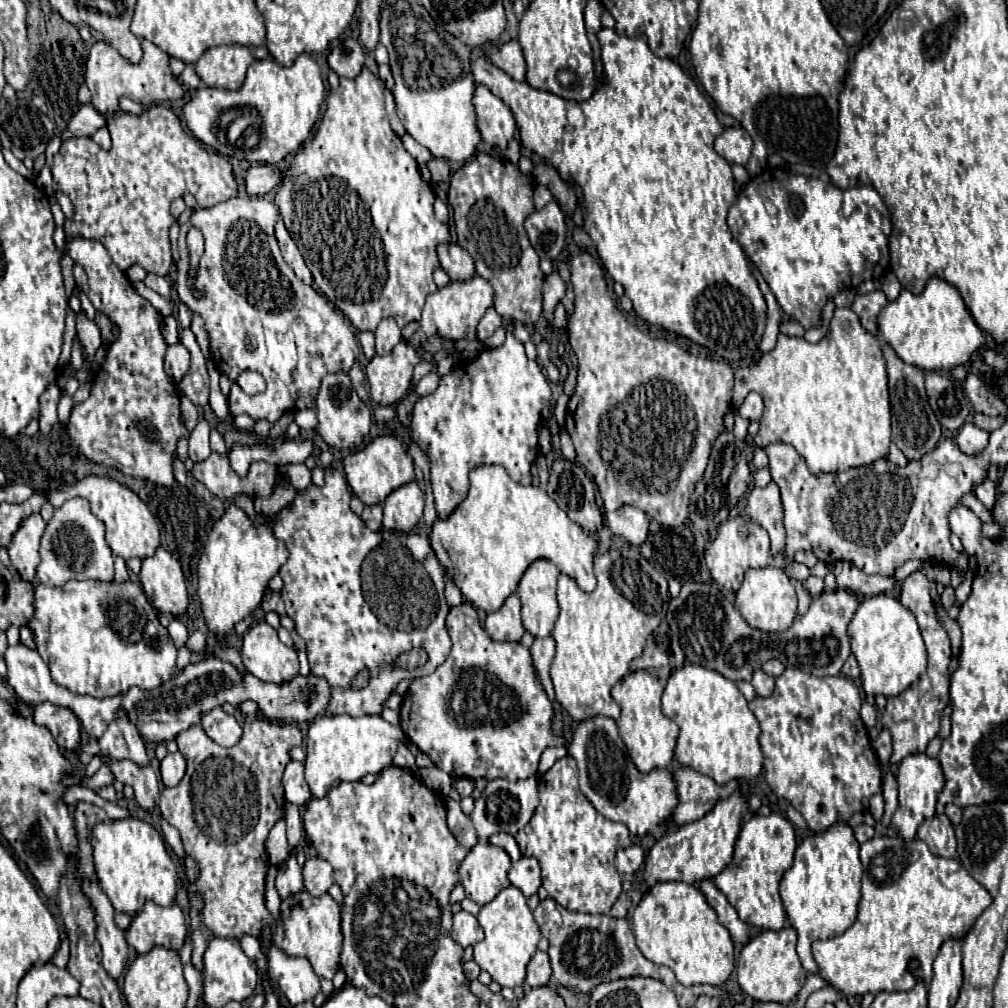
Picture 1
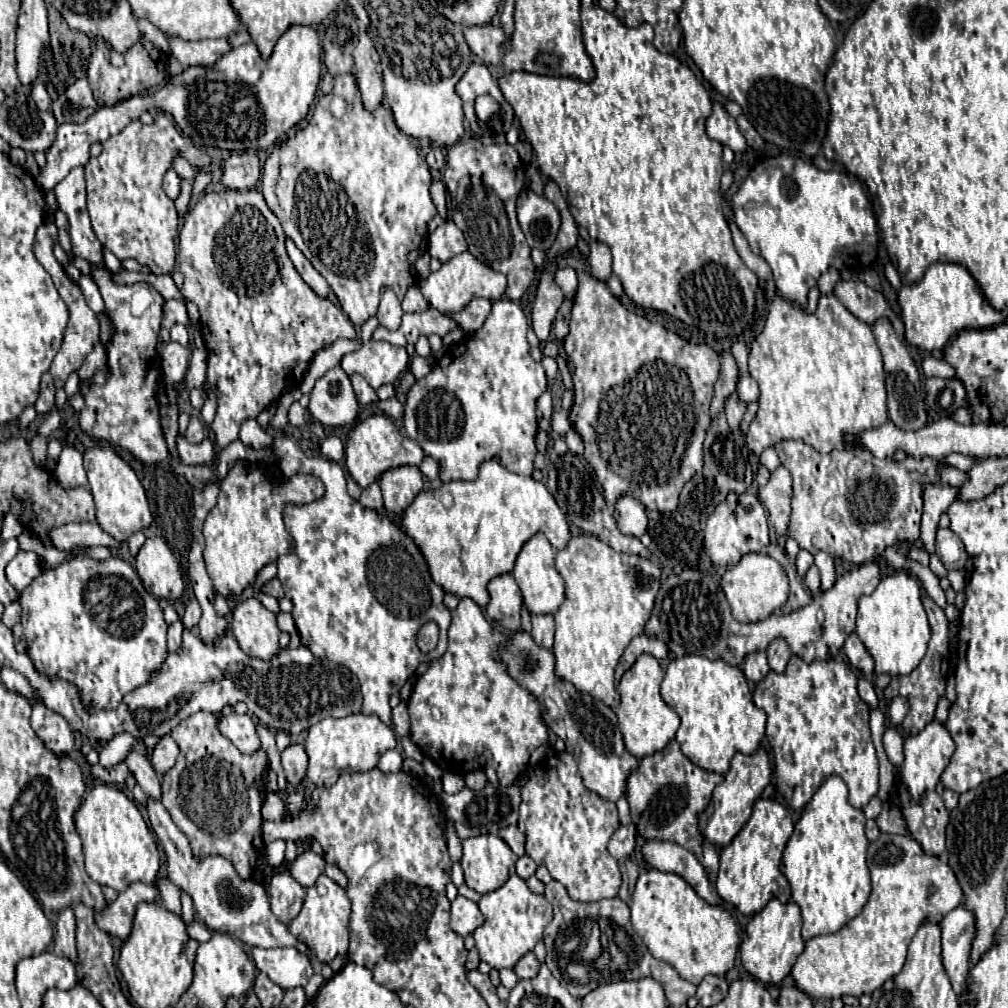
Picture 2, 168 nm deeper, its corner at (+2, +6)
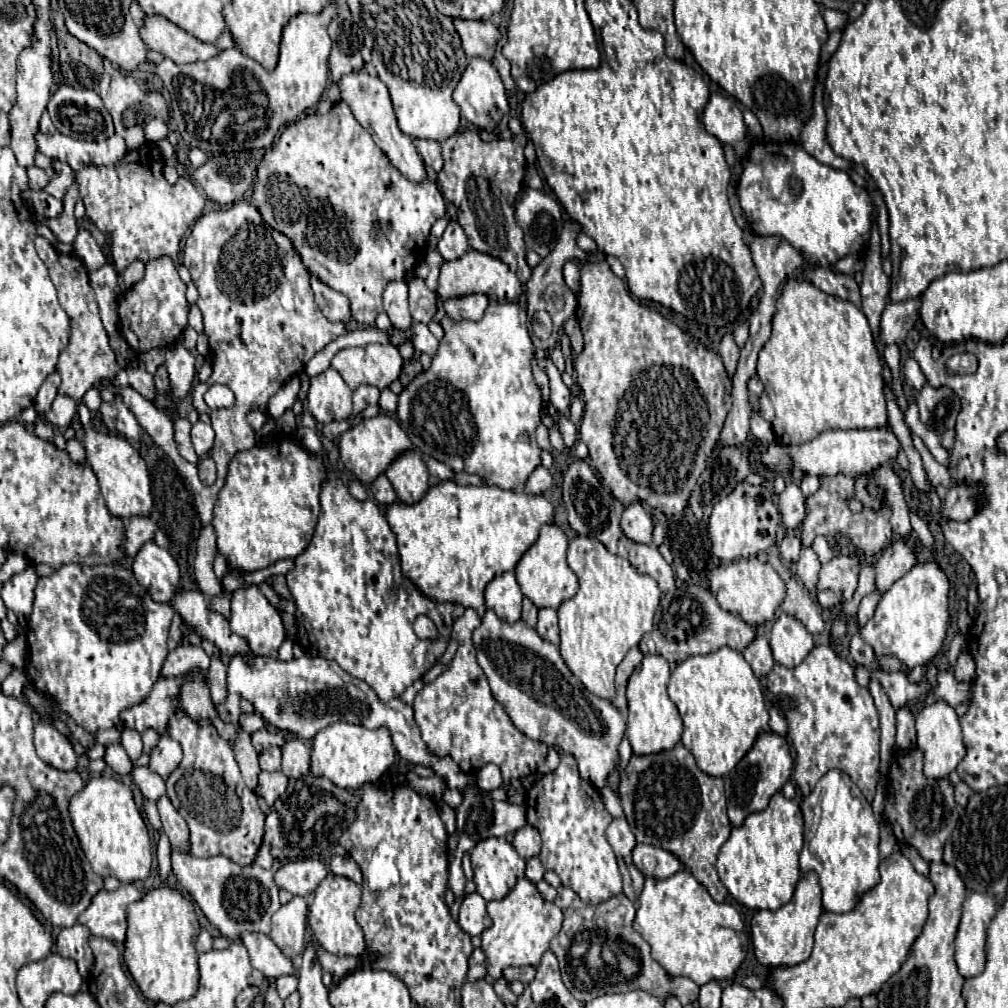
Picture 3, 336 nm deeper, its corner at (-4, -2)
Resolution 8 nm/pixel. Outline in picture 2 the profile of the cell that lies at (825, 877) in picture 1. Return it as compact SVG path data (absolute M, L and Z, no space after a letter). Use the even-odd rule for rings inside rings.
M829 777L813 795L795 825L795 831L783 851L781 873L791 887L791 901L799 905L803 915L803 939L809 941L819 933L835 933L849 919L861 913L871 881L865 863L867 837L865 815L847 801L847 785L839 777Z

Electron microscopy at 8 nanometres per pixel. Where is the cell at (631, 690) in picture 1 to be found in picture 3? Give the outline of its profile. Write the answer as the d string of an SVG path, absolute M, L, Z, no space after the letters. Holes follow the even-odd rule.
M645 655L641 665L629 677L627 683L627 701L629 701L629 717L627 717L627 735L635 755L651 755L659 751L667 751L681 741L683 721L667 695L669 683L669 663L661 655Z

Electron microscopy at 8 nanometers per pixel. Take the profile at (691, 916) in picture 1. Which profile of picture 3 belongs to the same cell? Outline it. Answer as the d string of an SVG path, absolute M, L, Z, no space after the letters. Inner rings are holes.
M685 869L667 879L645 879L633 927L651 945L653 959L667 973L689 977L697 985L731 977L747 955L747 935L739 910L729 903L715 903Z

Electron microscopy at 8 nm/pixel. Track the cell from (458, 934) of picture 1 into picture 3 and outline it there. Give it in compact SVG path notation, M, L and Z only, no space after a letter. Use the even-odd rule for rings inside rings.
M479 893L465 895L459 911L459 925L469 935L481 935L489 925L491 919L487 915L487 901Z

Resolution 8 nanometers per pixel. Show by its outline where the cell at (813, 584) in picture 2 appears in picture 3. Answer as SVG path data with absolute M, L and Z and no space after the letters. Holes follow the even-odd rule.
M839 553L821 567L817 589L821 591L821 585L823 585L823 589L831 589L841 599L849 601L853 593L857 591L857 579L859 579L861 567L863 567L863 559L859 555L841 555Z

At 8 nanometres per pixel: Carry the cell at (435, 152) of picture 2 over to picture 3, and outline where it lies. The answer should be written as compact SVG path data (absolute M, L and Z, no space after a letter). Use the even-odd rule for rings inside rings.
M413 139L419 155L423 157L425 165L431 167L433 171L441 171L443 169L443 157L441 157L441 145L437 141L429 141L429 139Z

